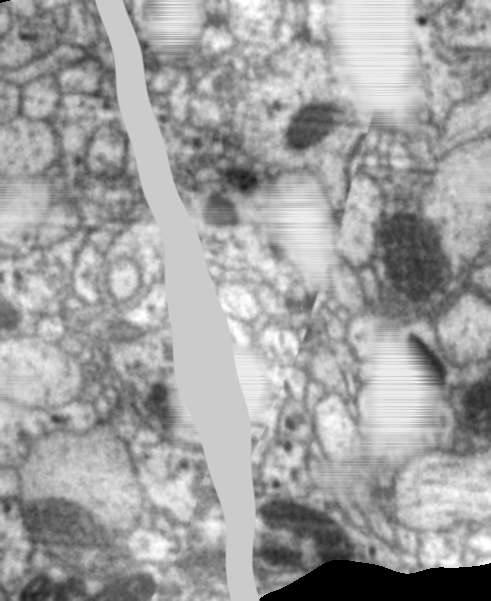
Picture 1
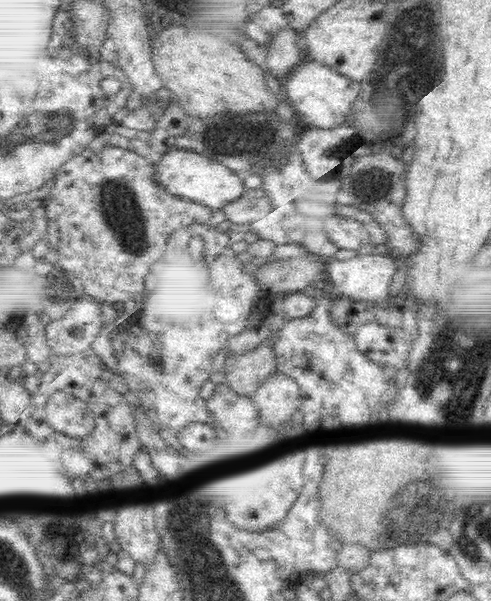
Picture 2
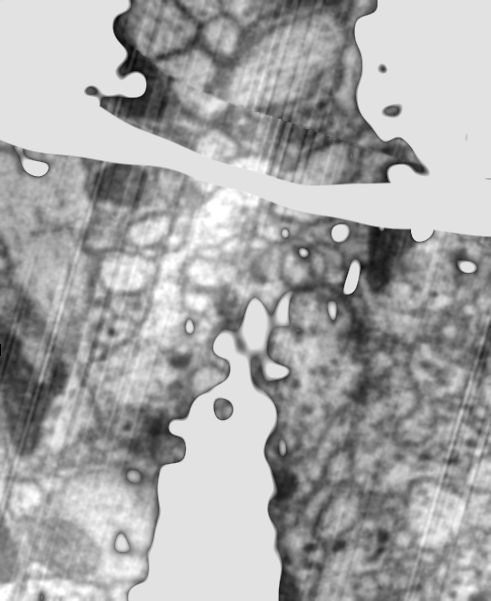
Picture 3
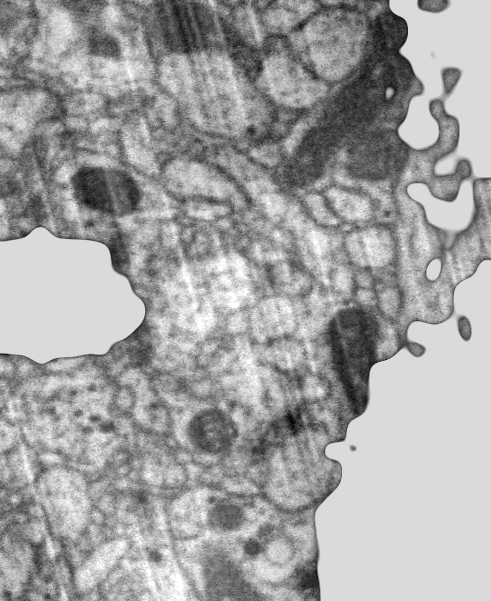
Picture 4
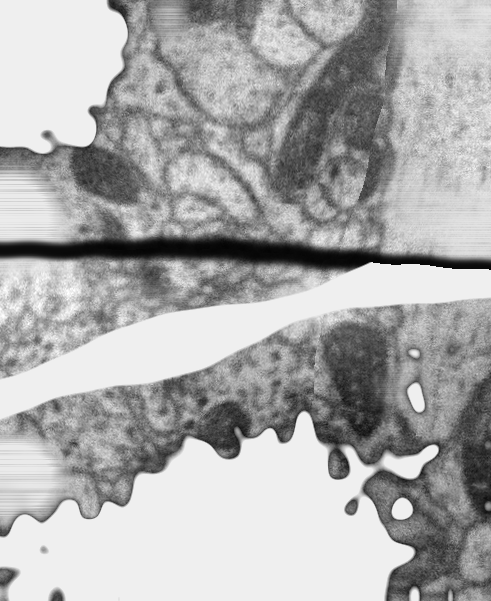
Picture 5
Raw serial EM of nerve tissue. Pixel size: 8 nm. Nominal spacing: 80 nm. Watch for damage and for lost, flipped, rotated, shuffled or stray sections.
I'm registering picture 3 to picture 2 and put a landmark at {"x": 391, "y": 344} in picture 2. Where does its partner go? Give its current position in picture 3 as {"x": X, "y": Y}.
{"x": 96, "y": 335}

